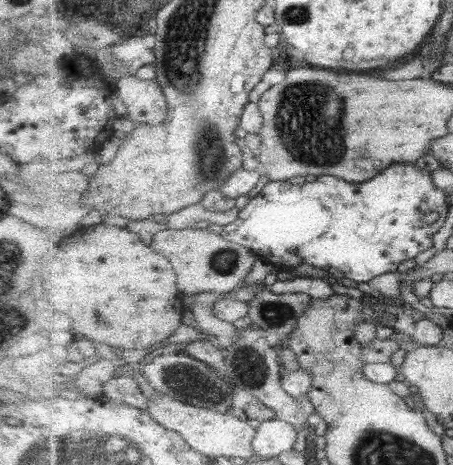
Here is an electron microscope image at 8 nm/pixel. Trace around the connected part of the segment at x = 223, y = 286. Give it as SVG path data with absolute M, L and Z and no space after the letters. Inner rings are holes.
M167 228L153 236L150 247L170 260L178 275L178 287L187 295L230 293L241 285L253 264L261 259L247 247L208 229Z

